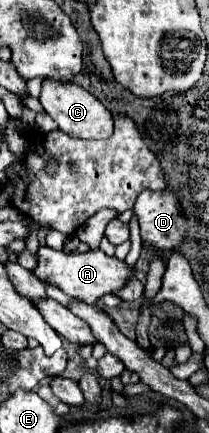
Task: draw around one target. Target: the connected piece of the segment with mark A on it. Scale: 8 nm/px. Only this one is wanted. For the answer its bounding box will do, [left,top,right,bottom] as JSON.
[33,246,131,306]

